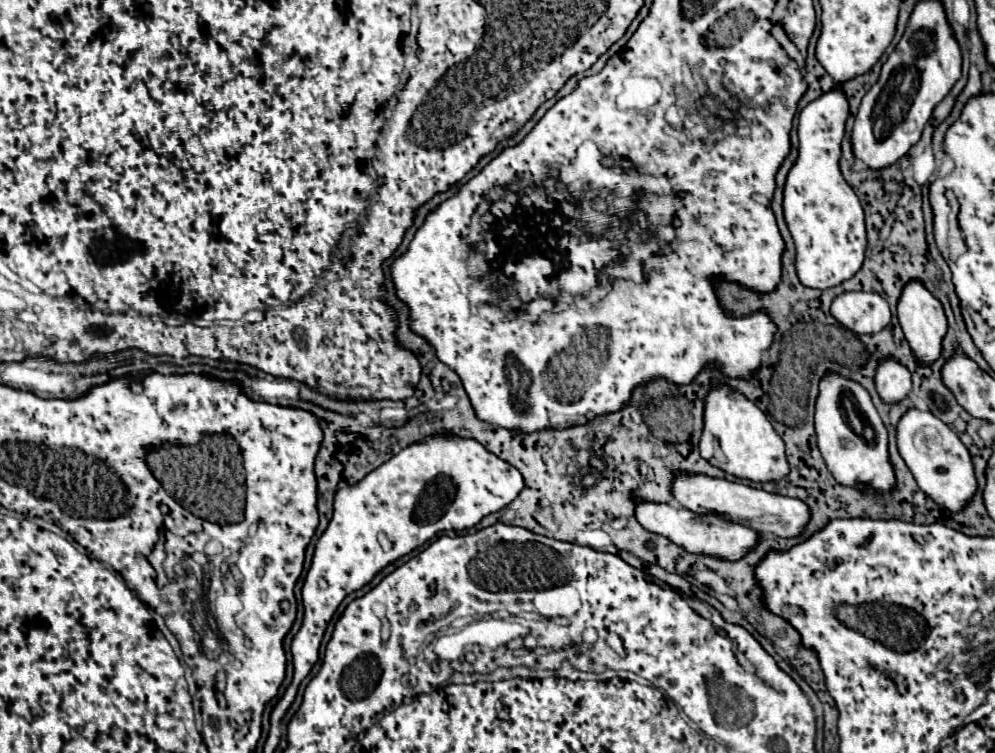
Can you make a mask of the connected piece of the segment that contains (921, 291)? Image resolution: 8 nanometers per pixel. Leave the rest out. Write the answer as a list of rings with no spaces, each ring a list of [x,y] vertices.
[[[911,280],[905,284],[899,302],[897,302],[897,318],[899,324],[905,332],[907,342],[911,344],[911,350],[915,352],[915,356],[919,356],[919,360],[923,360],[923,364],[931,364],[933,360],[937,360],[939,352],[941,352],[941,340],[947,332],[947,318],[943,312],[943,304],[927,290],[927,286],[919,280]]]

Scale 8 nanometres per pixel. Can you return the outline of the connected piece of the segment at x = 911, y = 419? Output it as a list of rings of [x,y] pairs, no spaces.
[[[909,408],[897,424],[897,448],[909,470],[913,472],[919,488],[927,492],[937,504],[943,504],[951,512],[959,512],[977,490],[973,474],[971,454],[959,440],[959,436],[929,410]]]

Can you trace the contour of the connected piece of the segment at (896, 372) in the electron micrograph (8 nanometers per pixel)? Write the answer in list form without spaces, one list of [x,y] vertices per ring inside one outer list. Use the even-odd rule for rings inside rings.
[[[879,358],[875,370],[875,386],[883,402],[895,404],[903,400],[911,390],[909,370],[895,358]]]

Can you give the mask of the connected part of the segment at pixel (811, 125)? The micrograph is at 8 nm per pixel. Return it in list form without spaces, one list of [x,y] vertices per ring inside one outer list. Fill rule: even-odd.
[[[823,94],[801,110],[799,158],[785,182],[783,212],[797,248],[797,276],[805,286],[819,290],[849,280],[861,268],[867,248],[863,208],[839,172],[839,144],[845,134],[847,116],[849,104],[843,94]]]

